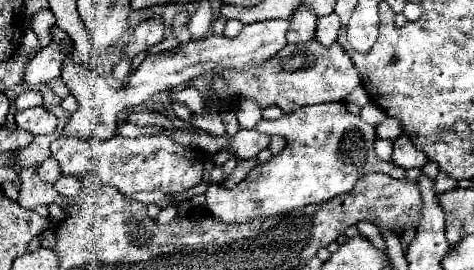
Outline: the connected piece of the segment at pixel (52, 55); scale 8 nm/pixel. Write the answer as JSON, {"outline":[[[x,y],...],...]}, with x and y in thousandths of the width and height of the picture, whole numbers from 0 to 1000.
{"outline":[[[114,156],[84,185],[51,252],[46,304],[59,319],[105,304],[110,289],[127,281],[131,259],[131,178],[122,178]]]}

